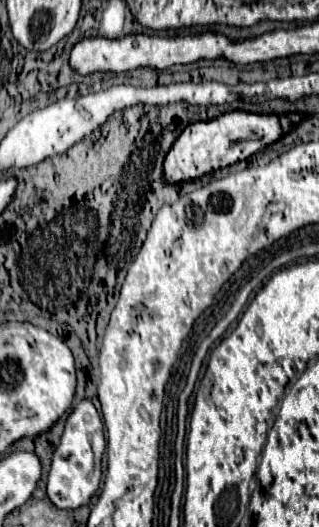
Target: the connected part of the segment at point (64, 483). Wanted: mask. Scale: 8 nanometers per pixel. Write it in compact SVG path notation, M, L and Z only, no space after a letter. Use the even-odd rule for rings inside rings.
M83 399L71 409L71 413L65 421L65 431L61 435L59 447L55 449L53 463L49 469L47 495L55 507L77 509L91 499L91 495L99 487L99 481L102 480L103 451L105 451L105 435L103 435L101 417L99 417L95 405L89 399Z

